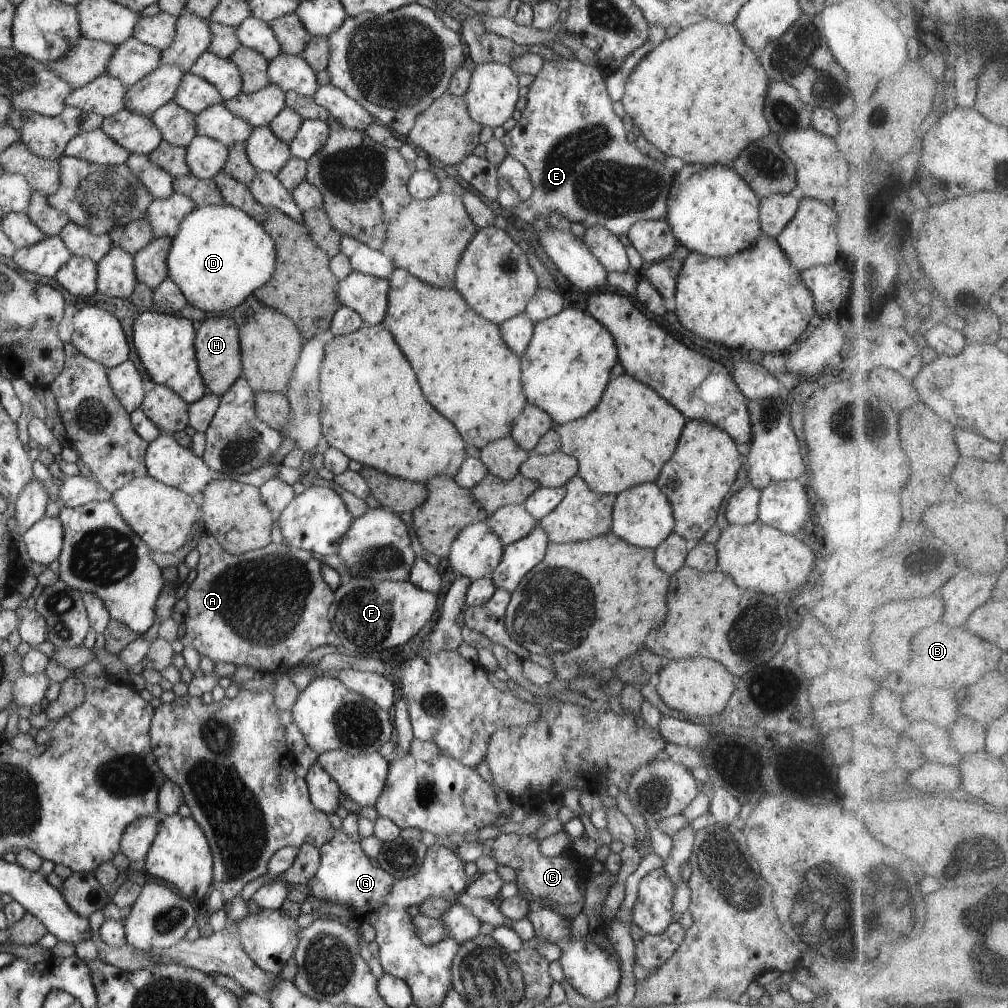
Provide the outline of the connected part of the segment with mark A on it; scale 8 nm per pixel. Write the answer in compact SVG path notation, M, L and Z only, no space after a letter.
M203 531L195 546L200 560L195 567L197 576L189 584L185 597L188 614L185 616L185 635L180 638L185 646L195 648L204 657L208 656L215 664L248 666L260 673L287 673L318 646L341 644L329 620L329 609L334 600L334 590L322 579L320 560L311 552L271 542L264 548L243 555L226 552L216 539Z

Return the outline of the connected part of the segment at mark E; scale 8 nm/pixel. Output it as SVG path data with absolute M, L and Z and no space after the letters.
M557 54L550 63L547 61L544 62L543 67L535 76L534 81L529 85L528 93L525 96L527 100L526 106L524 106L524 109L521 111L520 119L516 121L514 128L501 138L507 154L527 168L531 176L532 184L534 185L532 196L527 201L520 201L519 205L511 208L510 211L512 211L516 219L519 218L520 220L524 220L524 222L532 224L534 218L538 215L544 215L546 217L550 212L557 212L566 217L570 222L580 222L586 229L598 225L606 227L619 237L622 234L627 235L629 228L636 221L648 219L660 220L666 216L669 188L672 186L672 181L677 172L665 166L664 163L646 156L637 149L634 143L630 144L628 142L622 120L614 113L614 108L612 107L614 100L607 91L607 76L608 72L601 70L598 65L585 65L577 59L572 61L566 60Z

